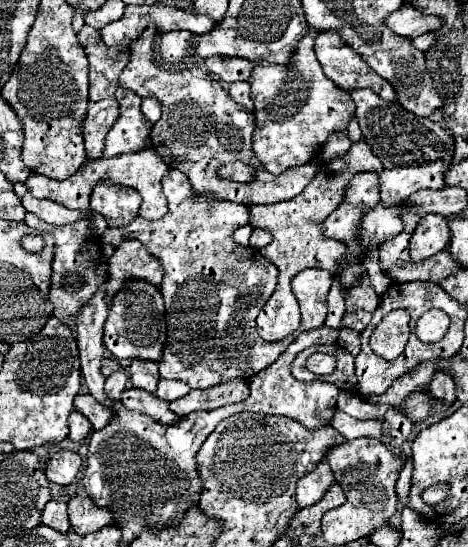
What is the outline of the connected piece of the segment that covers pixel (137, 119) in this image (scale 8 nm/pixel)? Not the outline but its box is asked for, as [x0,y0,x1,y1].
[104,88,152,156]

